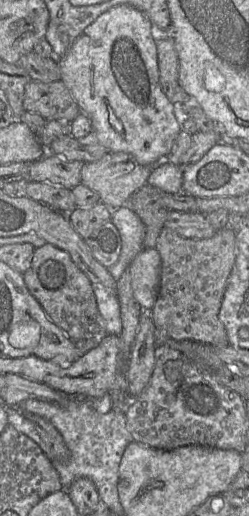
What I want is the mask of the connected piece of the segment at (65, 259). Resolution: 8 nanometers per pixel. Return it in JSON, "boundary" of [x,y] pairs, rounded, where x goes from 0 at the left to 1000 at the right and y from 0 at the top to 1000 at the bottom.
{"boundary":[[[201,471],[141,481],[124,516],[92,529],[92,541],[189,614],[285,659],[361,655],[394,640],[398,605],[369,548],[265,486]]]}

